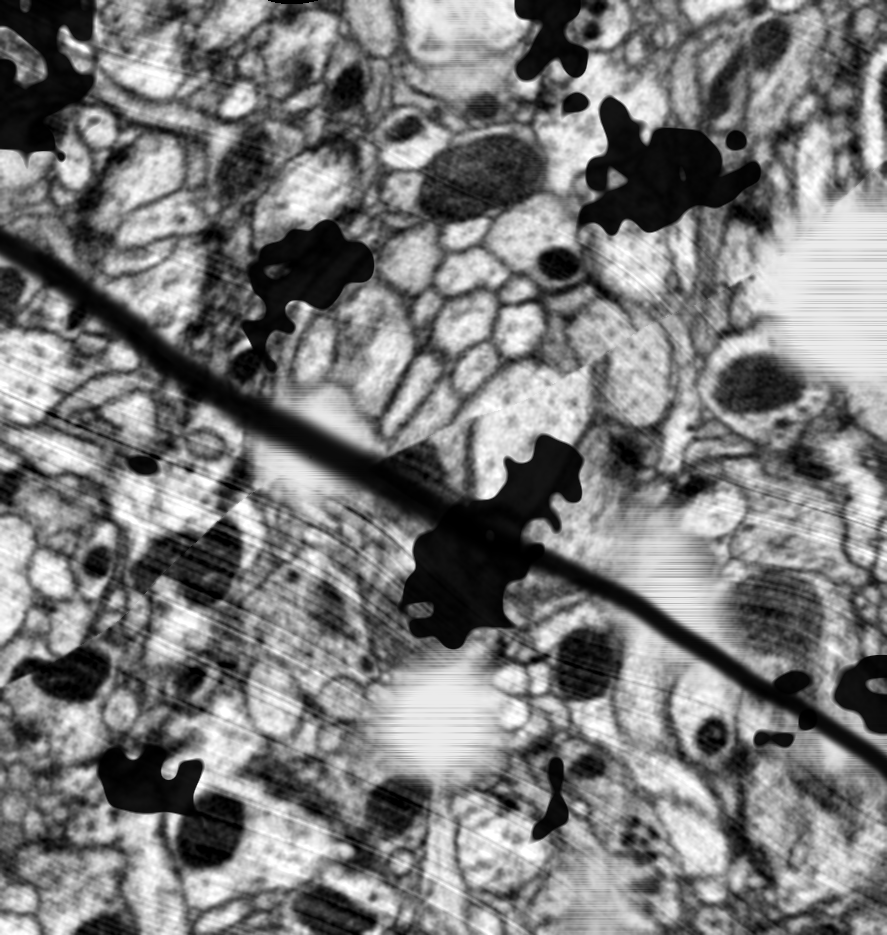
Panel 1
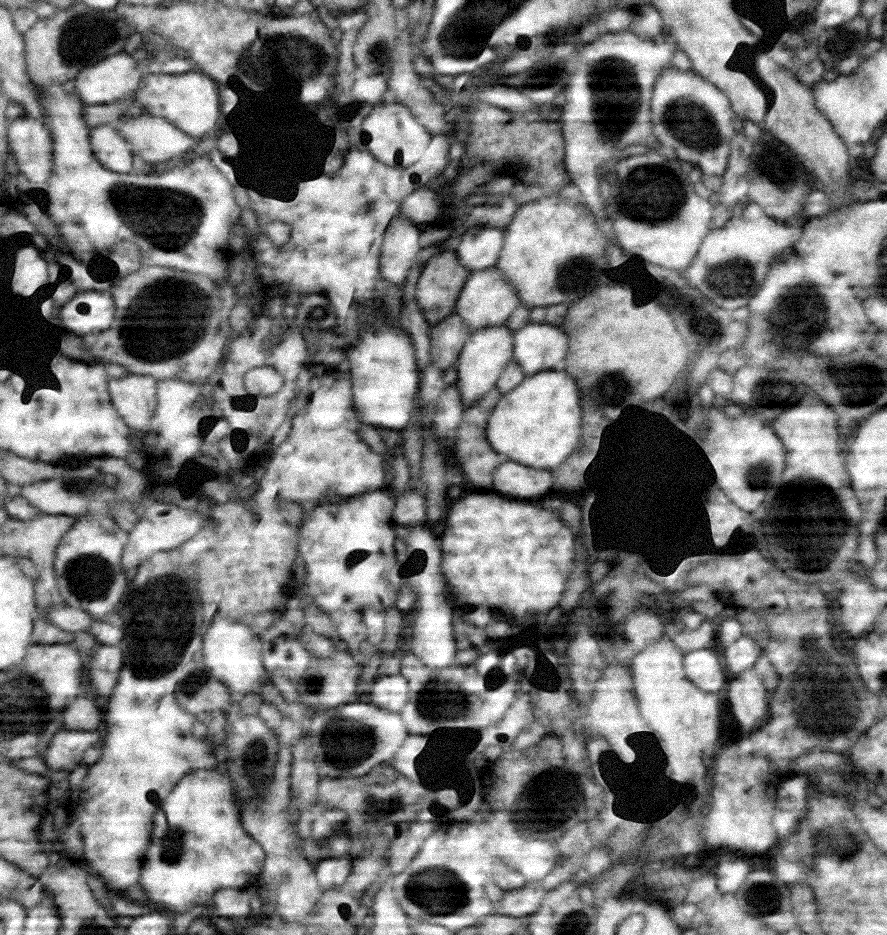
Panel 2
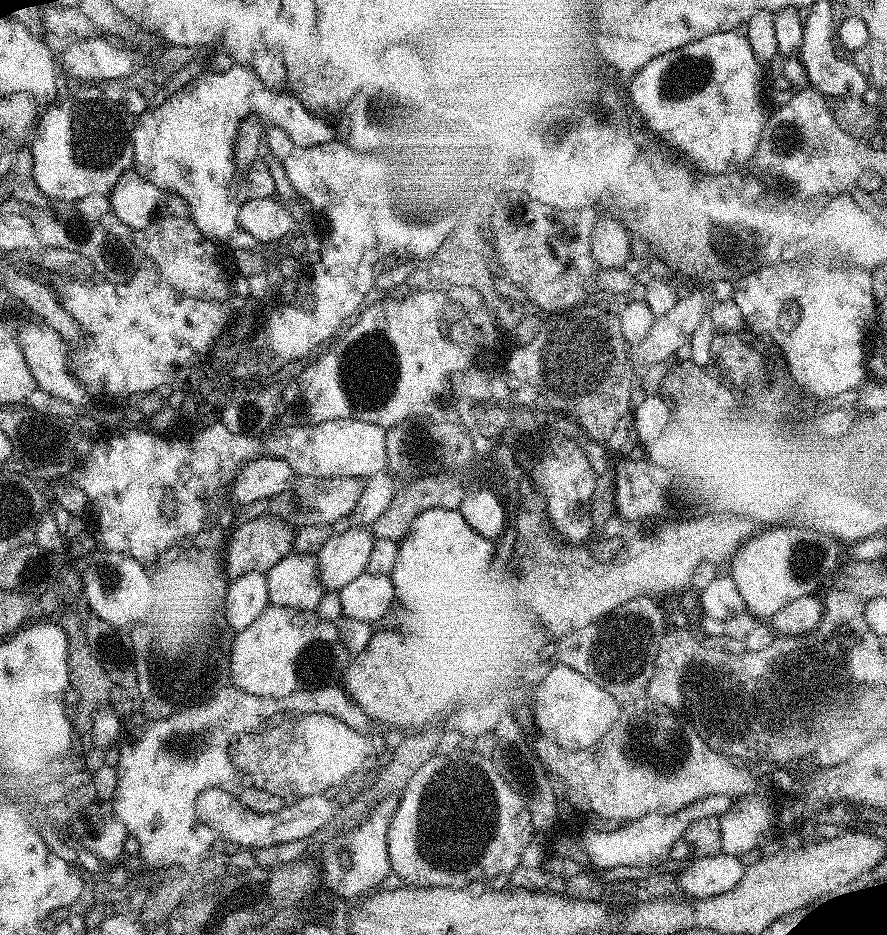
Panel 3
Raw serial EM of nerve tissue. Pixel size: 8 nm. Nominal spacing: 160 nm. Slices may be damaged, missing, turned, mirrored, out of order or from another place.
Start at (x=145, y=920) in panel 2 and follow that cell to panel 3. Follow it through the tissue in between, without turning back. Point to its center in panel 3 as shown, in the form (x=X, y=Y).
(x=761, y=35)

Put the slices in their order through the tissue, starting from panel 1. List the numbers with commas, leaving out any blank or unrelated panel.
1, 3, 2

